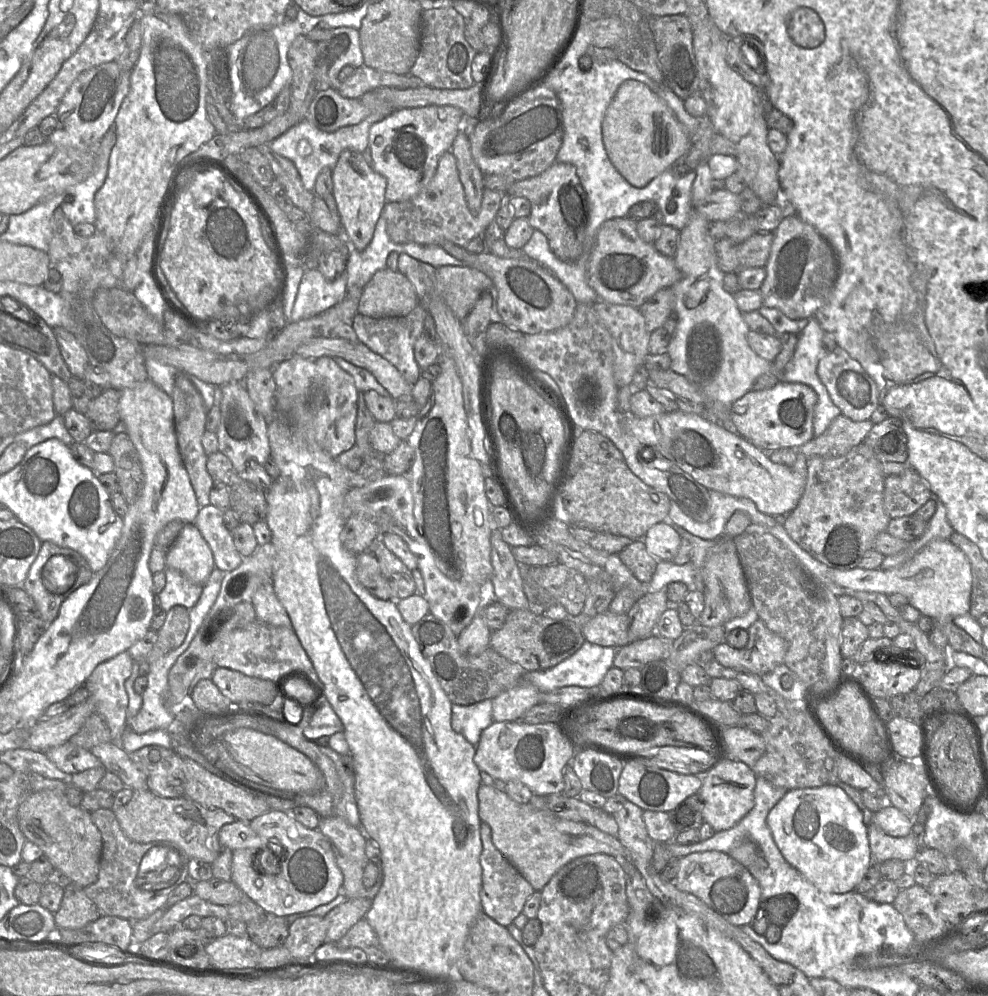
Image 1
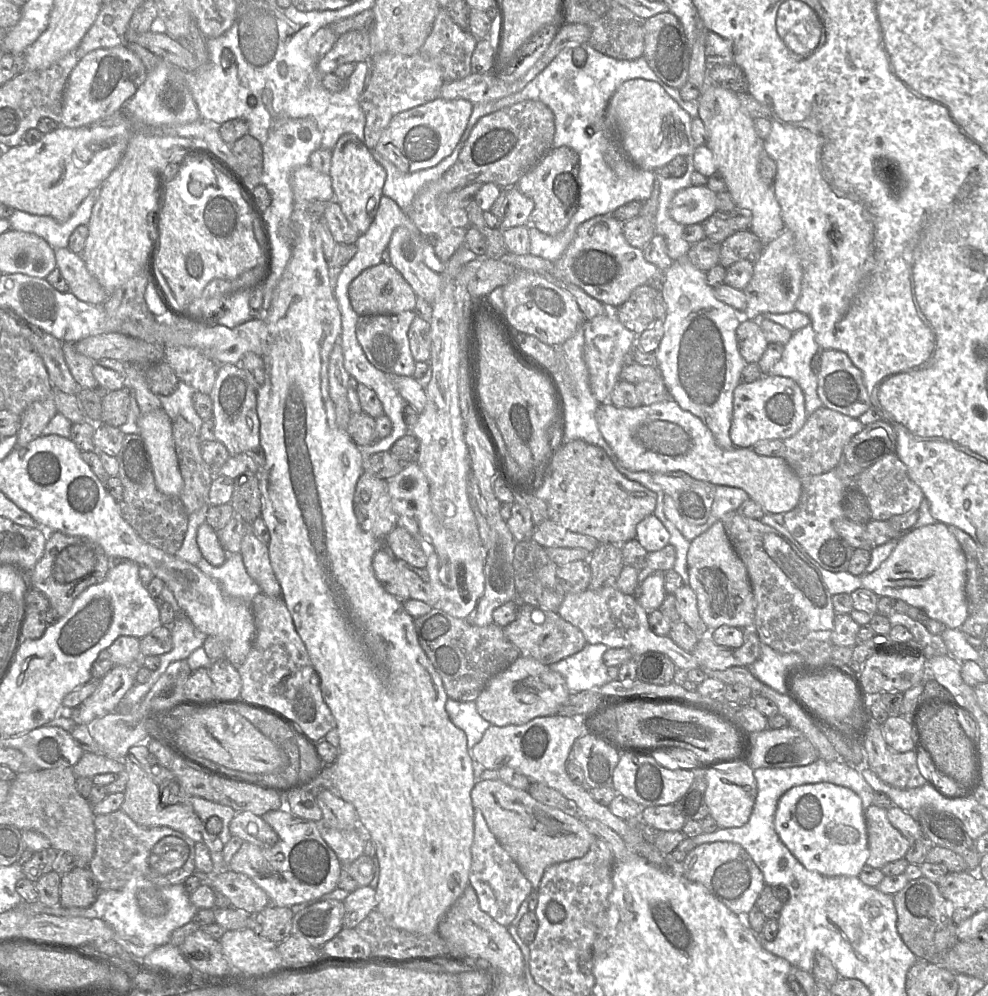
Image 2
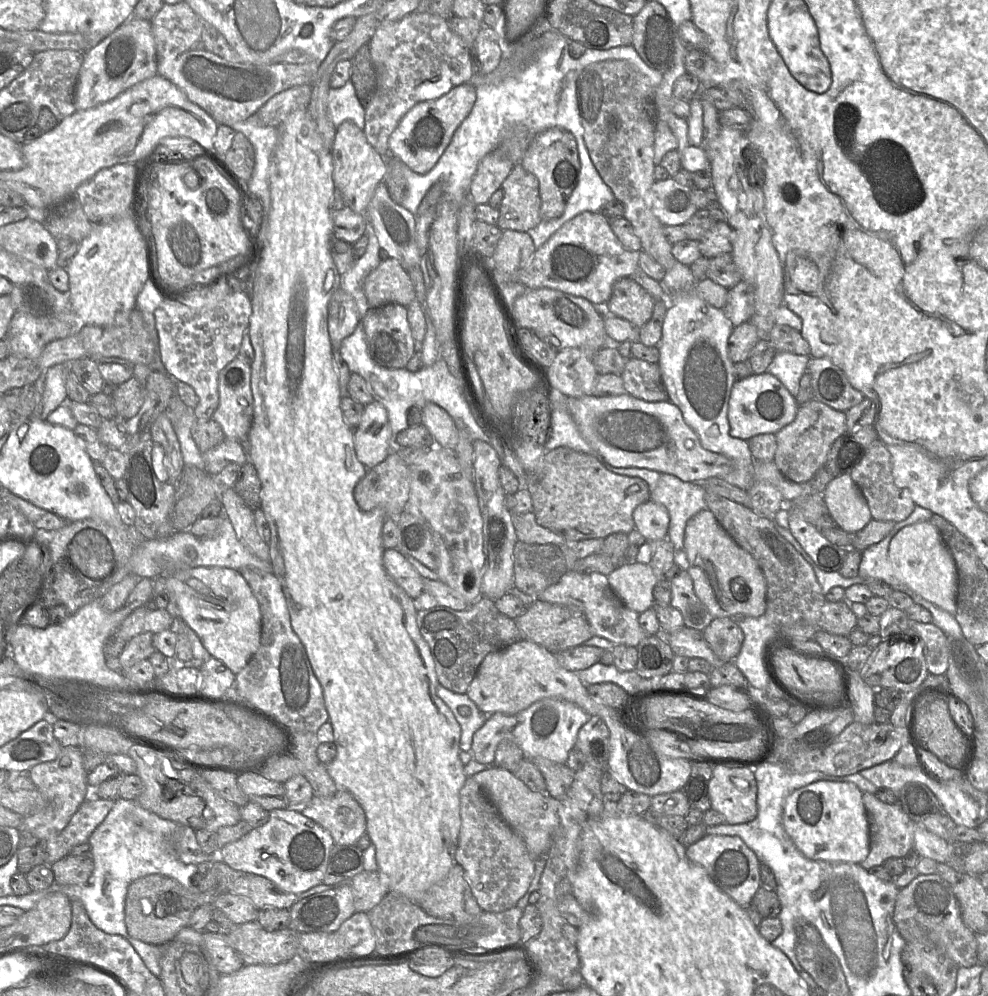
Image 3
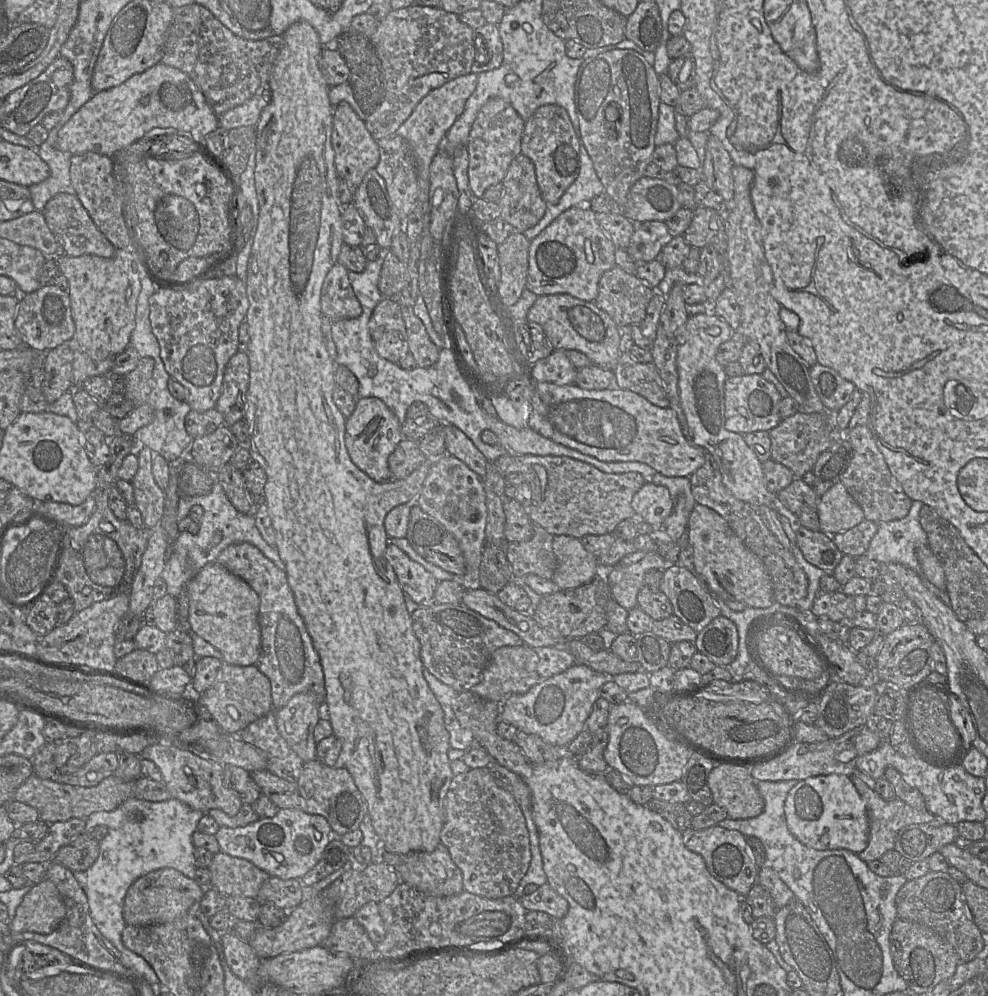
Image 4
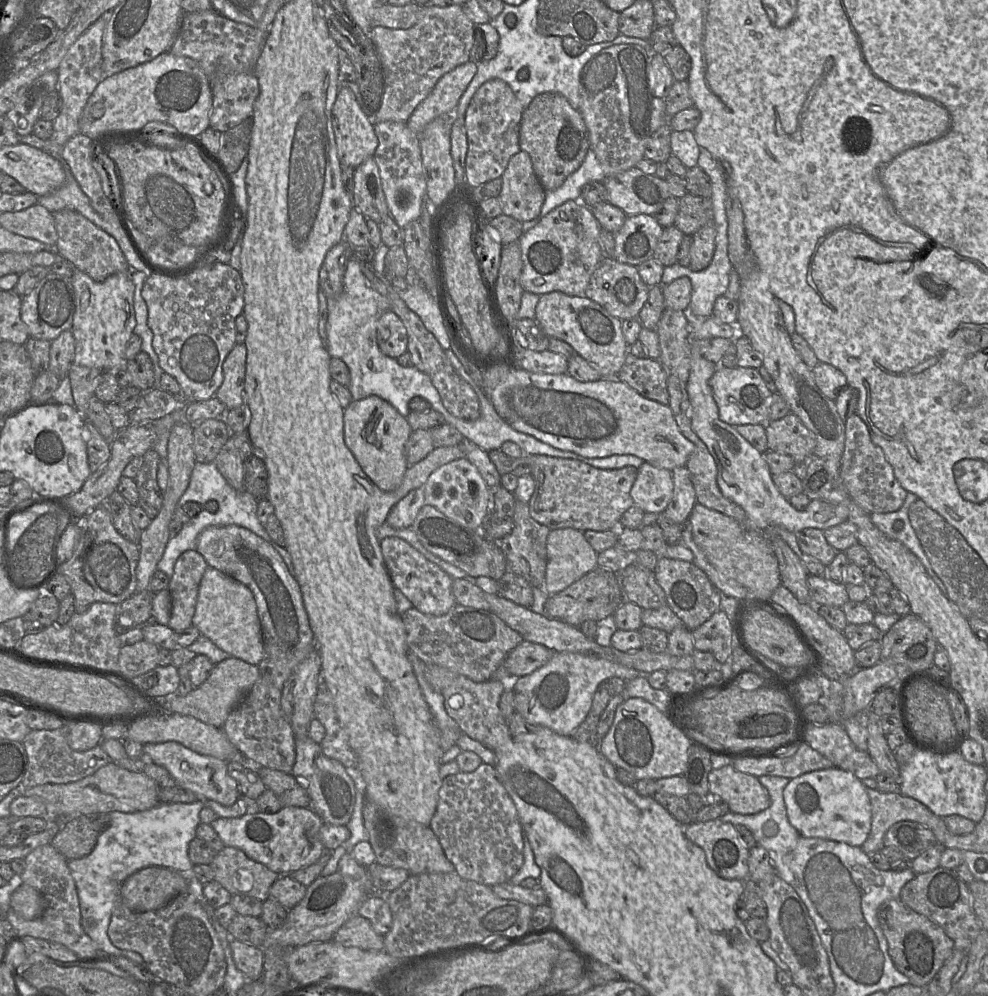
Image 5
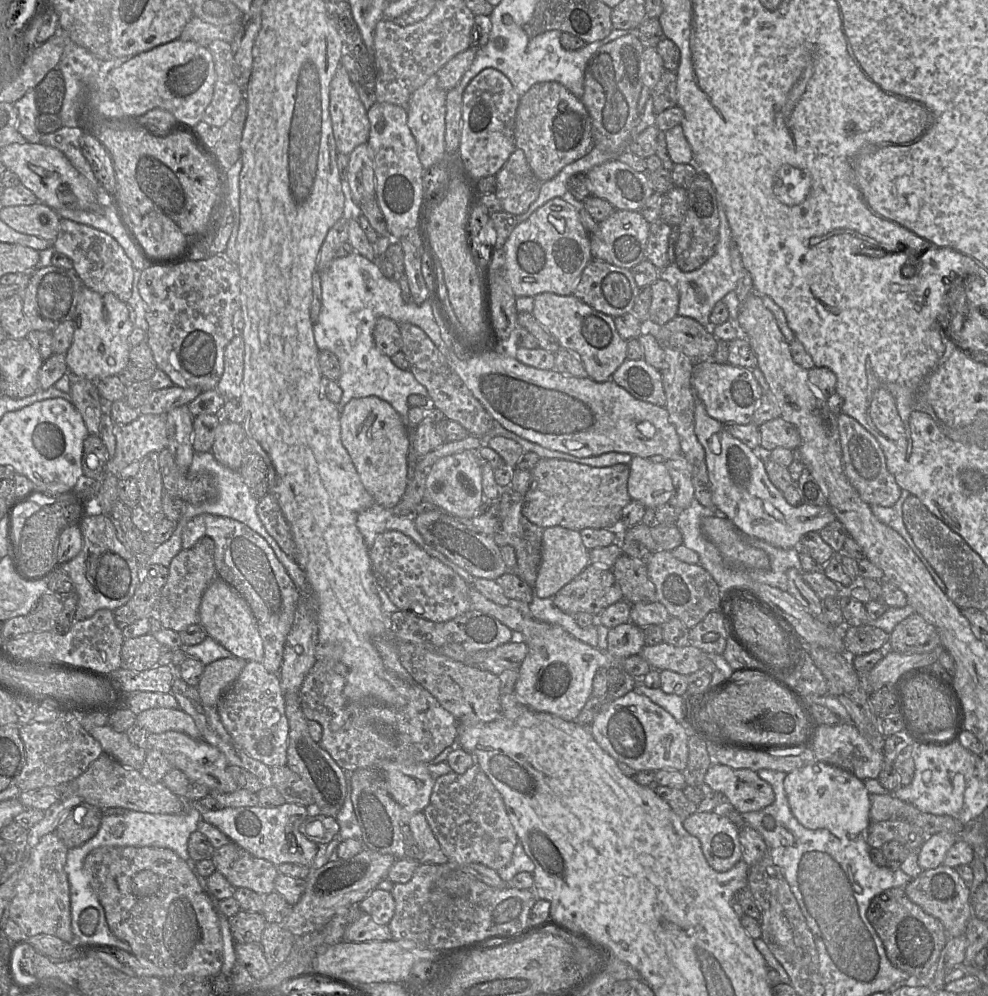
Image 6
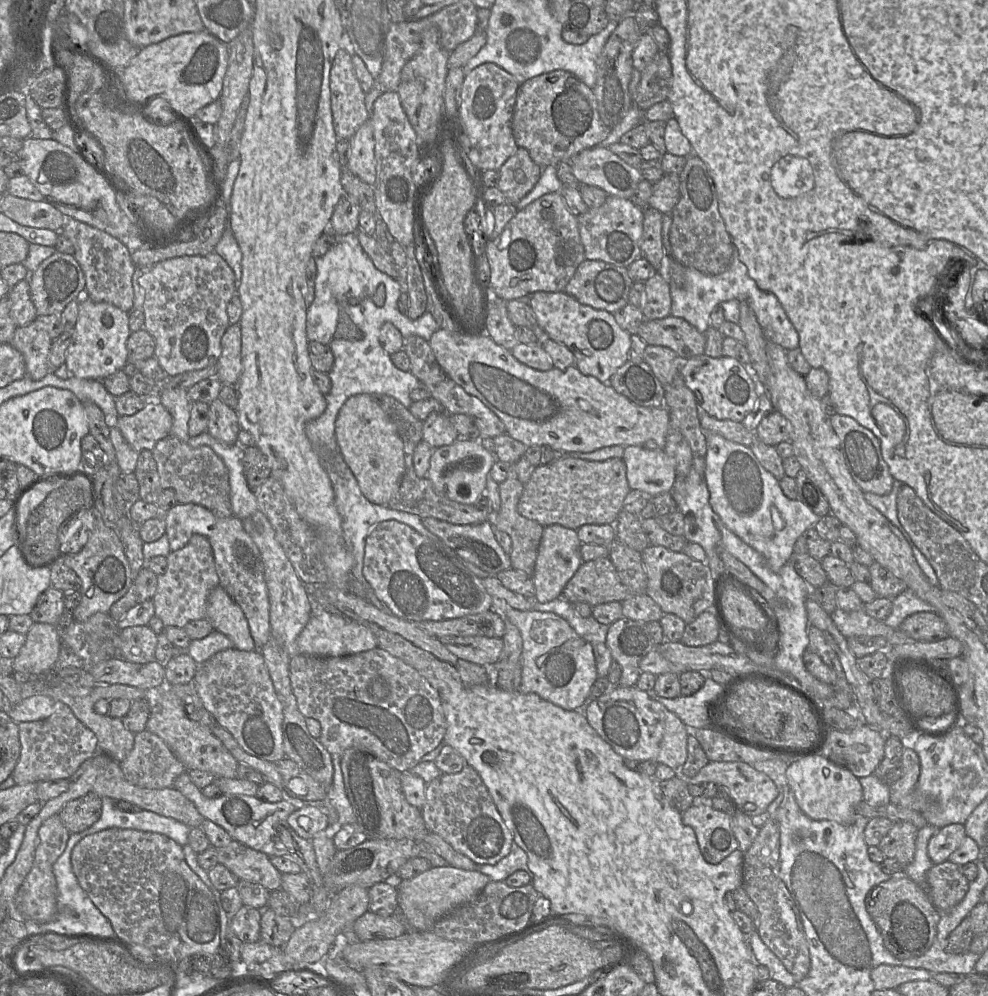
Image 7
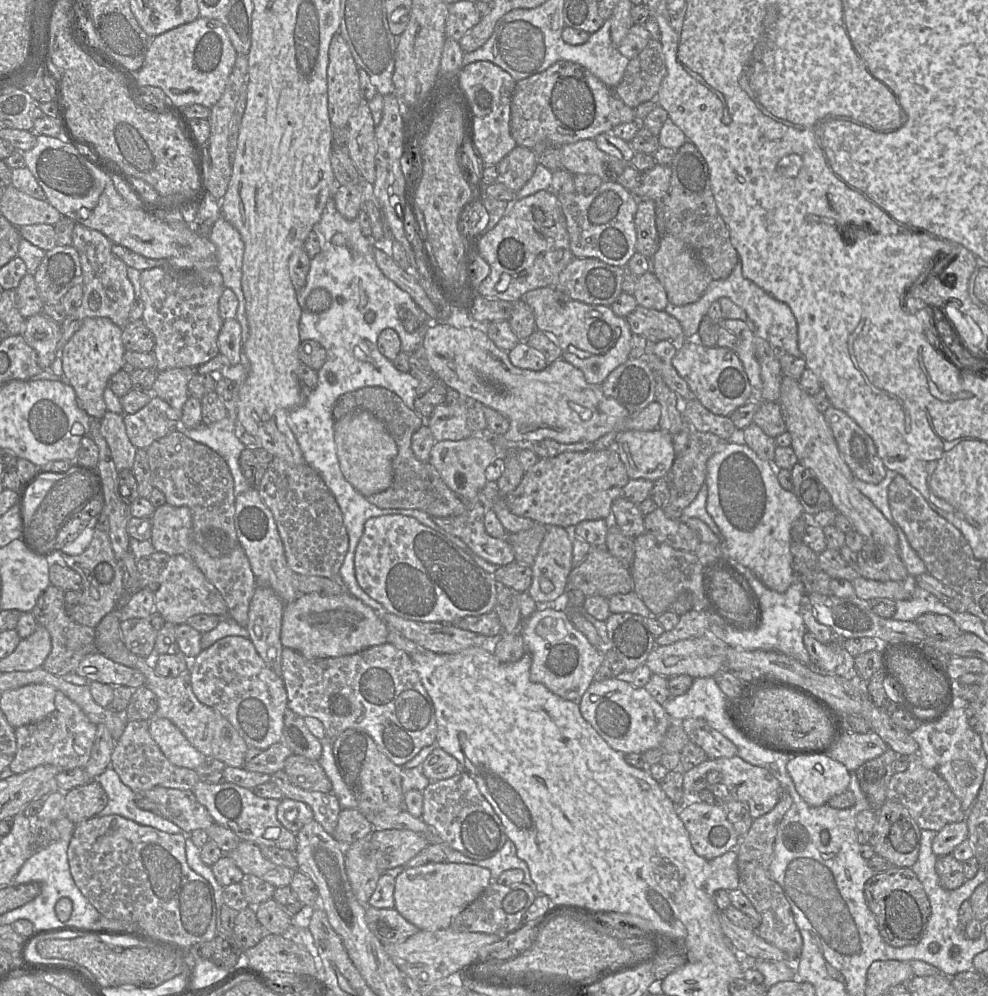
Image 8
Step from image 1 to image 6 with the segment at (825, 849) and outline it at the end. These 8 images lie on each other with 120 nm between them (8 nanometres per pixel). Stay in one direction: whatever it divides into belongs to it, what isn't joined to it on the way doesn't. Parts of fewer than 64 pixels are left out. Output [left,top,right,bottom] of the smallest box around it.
[784,761,871,839]

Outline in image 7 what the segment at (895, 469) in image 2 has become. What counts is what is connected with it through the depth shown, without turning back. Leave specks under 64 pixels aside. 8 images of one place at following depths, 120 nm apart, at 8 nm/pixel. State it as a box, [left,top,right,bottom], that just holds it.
[829,414,894,495]

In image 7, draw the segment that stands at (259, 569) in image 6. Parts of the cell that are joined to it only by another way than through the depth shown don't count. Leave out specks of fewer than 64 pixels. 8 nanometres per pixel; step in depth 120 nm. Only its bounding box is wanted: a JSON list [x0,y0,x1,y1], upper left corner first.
[164,504,271,650]

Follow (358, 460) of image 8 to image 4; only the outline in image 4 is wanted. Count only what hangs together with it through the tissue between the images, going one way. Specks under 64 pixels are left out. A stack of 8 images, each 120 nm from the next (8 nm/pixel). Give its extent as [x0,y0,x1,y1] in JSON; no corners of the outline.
[345,397,403,483]

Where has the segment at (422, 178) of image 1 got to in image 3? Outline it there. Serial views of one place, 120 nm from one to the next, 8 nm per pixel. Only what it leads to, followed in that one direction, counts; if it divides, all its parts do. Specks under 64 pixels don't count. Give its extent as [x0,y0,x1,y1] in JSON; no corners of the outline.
[388,83,476,174]

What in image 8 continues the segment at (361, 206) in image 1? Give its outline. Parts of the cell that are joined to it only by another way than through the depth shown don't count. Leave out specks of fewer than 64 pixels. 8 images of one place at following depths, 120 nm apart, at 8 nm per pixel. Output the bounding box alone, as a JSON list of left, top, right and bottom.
[327,33,363,128]

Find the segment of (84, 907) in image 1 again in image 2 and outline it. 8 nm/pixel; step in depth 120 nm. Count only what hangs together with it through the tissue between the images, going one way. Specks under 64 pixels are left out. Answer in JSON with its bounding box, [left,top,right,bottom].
[59,867,99,908]

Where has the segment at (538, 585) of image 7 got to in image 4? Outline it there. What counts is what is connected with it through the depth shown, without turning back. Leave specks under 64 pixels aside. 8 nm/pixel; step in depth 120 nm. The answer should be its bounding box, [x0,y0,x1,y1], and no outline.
[552,535,602,590]

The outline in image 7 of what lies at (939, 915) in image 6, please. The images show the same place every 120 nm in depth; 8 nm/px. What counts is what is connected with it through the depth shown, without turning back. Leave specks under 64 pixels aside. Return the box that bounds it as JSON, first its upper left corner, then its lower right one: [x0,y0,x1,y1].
[926,860,969,911]

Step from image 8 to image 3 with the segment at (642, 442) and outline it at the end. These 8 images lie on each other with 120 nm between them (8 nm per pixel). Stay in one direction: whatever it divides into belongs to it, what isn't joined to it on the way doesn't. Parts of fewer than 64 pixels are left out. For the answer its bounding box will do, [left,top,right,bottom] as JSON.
[633,499,670,541]

